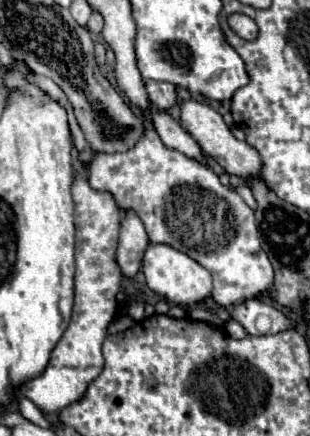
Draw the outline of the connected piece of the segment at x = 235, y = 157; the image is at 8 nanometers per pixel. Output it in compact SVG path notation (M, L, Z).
M194 98L180 102L180 122L188 130L188 134L200 144L204 154L212 156L228 174L236 174L242 180L246 176L252 176L252 174L260 176L260 168L262 168L260 154L252 146L248 146L246 142L238 142L234 138L234 134L230 132L230 128L224 124L220 112L214 110L210 104L194 100Z

